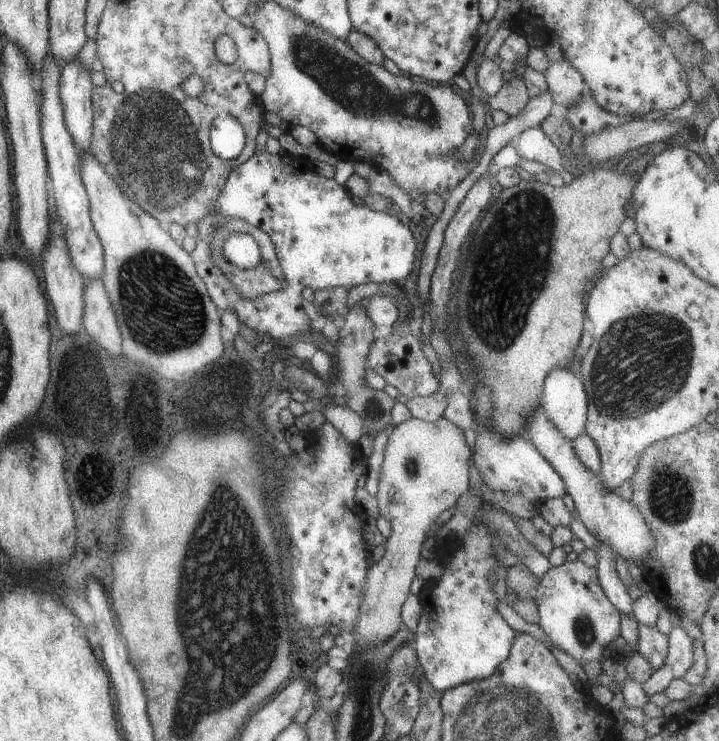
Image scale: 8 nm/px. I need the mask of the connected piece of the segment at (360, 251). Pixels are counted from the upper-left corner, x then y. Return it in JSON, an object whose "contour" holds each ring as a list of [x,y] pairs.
{"contour":[[[284,151],[280,153],[255,152],[246,162],[233,168],[216,200],[216,210],[224,219],[235,218],[246,221],[270,236],[283,270],[285,287],[281,291],[269,292],[253,299],[238,296],[236,286],[211,259],[214,223],[209,218],[202,218],[197,224],[197,245],[190,256],[194,259],[197,273],[208,286],[207,289],[214,304],[221,311],[234,309],[240,322],[258,332],[262,338],[279,342],[286,336],[300,334],[311,329],[310,317],[301,305],[301,292],[306,286],[310,286],[315,291],[332,287],[351,289],[362,283],[402,283],[411,272],[412,262],[416,258],[414,254],[418,248],[412,230],[402,224],[400,219],[385,212],[372,211],[365,205],[357,206],[356,202],[352,202],[351,197],[345,186],[336,183],[333,178],[327,179],[319,175],[310,159],[297,157]]]}

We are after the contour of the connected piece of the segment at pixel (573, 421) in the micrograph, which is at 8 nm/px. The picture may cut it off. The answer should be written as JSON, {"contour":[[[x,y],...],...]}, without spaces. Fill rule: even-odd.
{"contour":[[[556,367],[546,375],[541,406],[553,425],[571,441],[585,433],[588,395],[583,381],[568,368]]]}

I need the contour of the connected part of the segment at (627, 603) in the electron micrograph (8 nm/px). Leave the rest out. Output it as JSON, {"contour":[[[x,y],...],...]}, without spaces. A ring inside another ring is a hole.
{"contour":[[[602,543],[600,548],[594,550],[598,554],[598,576],[604,588],[606,596],[612,601],[612,604],[624,615],[633,615],[633,600],[628,593],[628,588],[618,575],[615,566],[615,558],[619,556],[610,545]]]}

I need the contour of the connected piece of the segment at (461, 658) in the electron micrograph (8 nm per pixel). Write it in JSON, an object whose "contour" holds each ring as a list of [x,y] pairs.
{"contour":[[[472,523],[468,530],[463,534],[462,544],[463,547],[457,552],[450,552],[448,554],[448,558],[450,558],[450,562],[445,561],[441,565],[445,567],[442,571],[441,576],[439,578],[426,579],[423,584],[423,589],[418,592],[418,596],[420,599],[420,604],[422,607],[422,612],[420,615],[420,620],[418,621],[418,626],[416,626],[416,641],[415,641],[415,649],[417,652],[417,660],[419,664],[422,666],[422,674],[426,678],[426,680],[437,690],[448,690],[453,686],[458,686],[459,684],[475,681],[486,678],[490,676],[495,670],[496,667],[505,659],[508,658],[510,649],[512,648],[512,643],[514,642],[514,637],[516,636],[516,631],[513,630],[506,620],[498,613],[496,609],[496,604],[499,600],[496,598],[496,594],[494,594],[492,587],[496,584],[498,580],[498,575],[505,574],[505,568],[503,566],[503,562],[499,561],[495,557],[495,551],[504,550],[505,544],[502,542],[500,537],[495,537],[491,535],[489,528],[484,523]]]}

